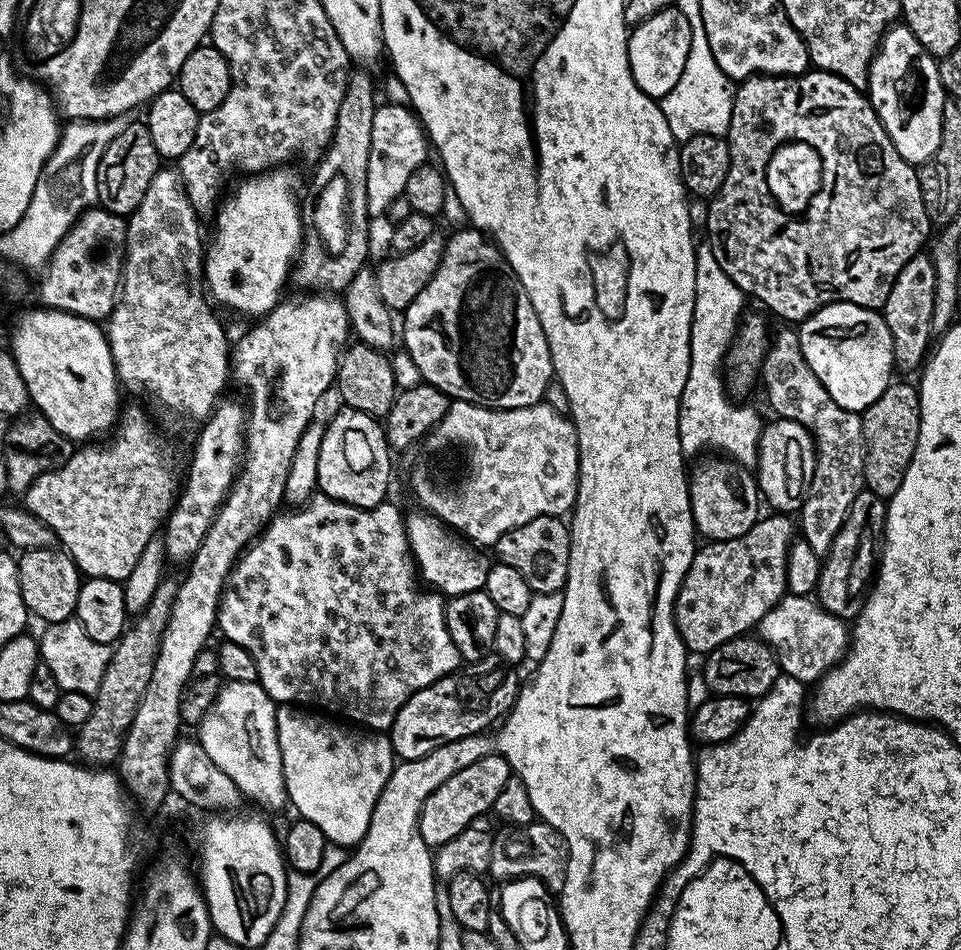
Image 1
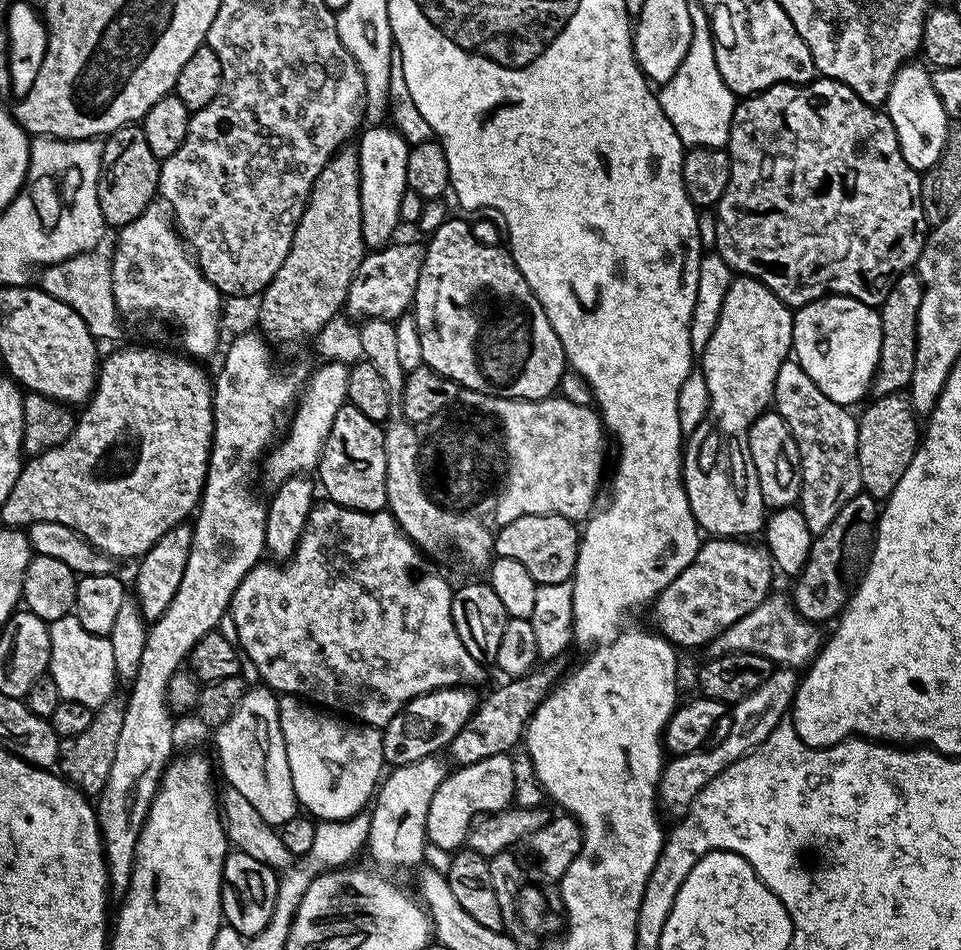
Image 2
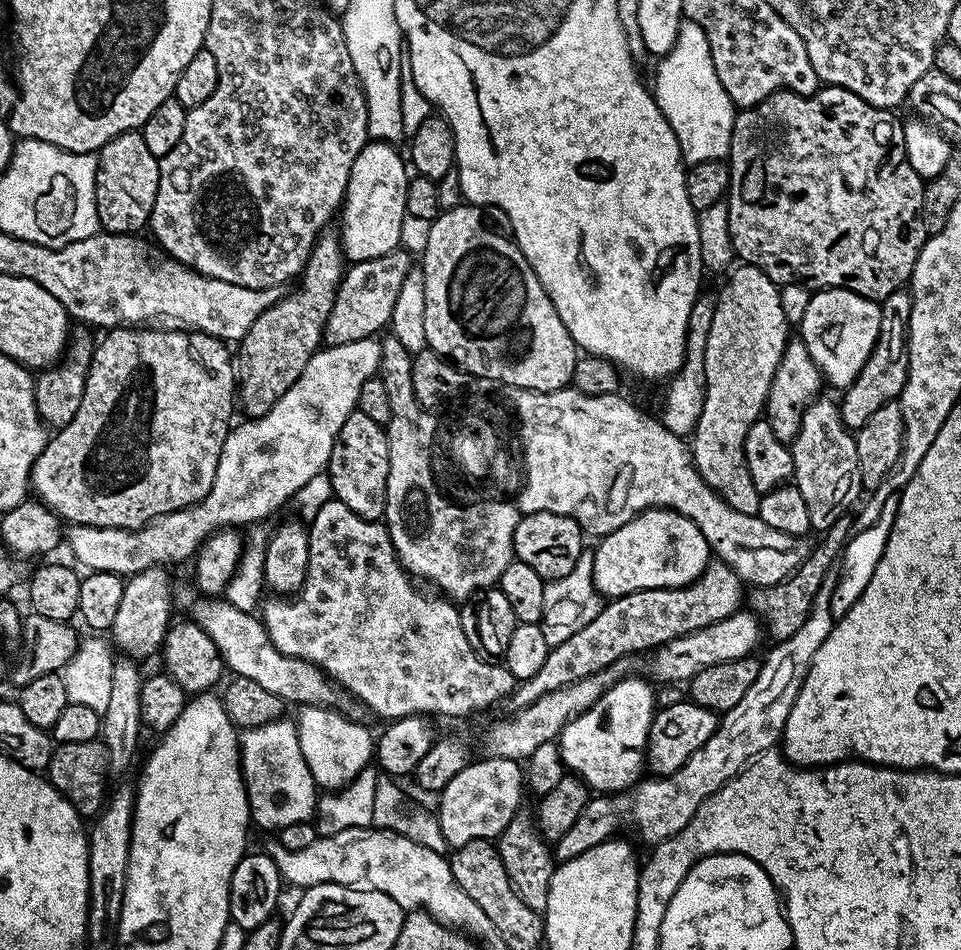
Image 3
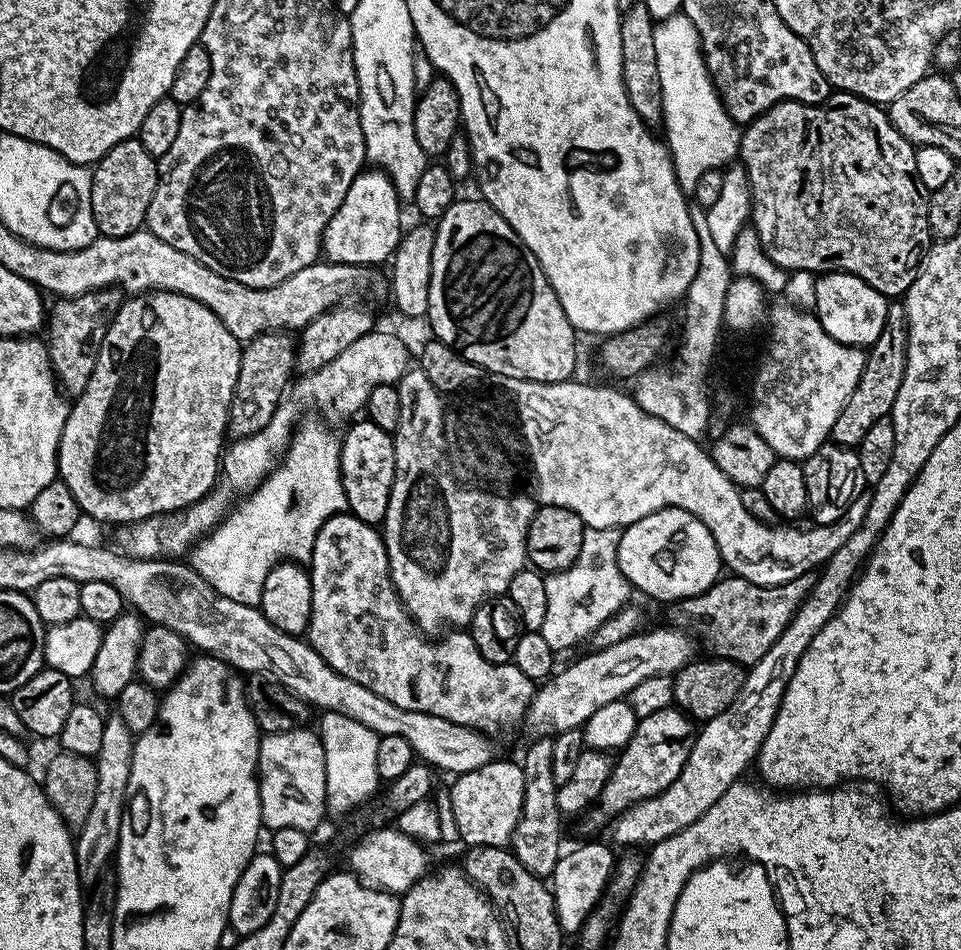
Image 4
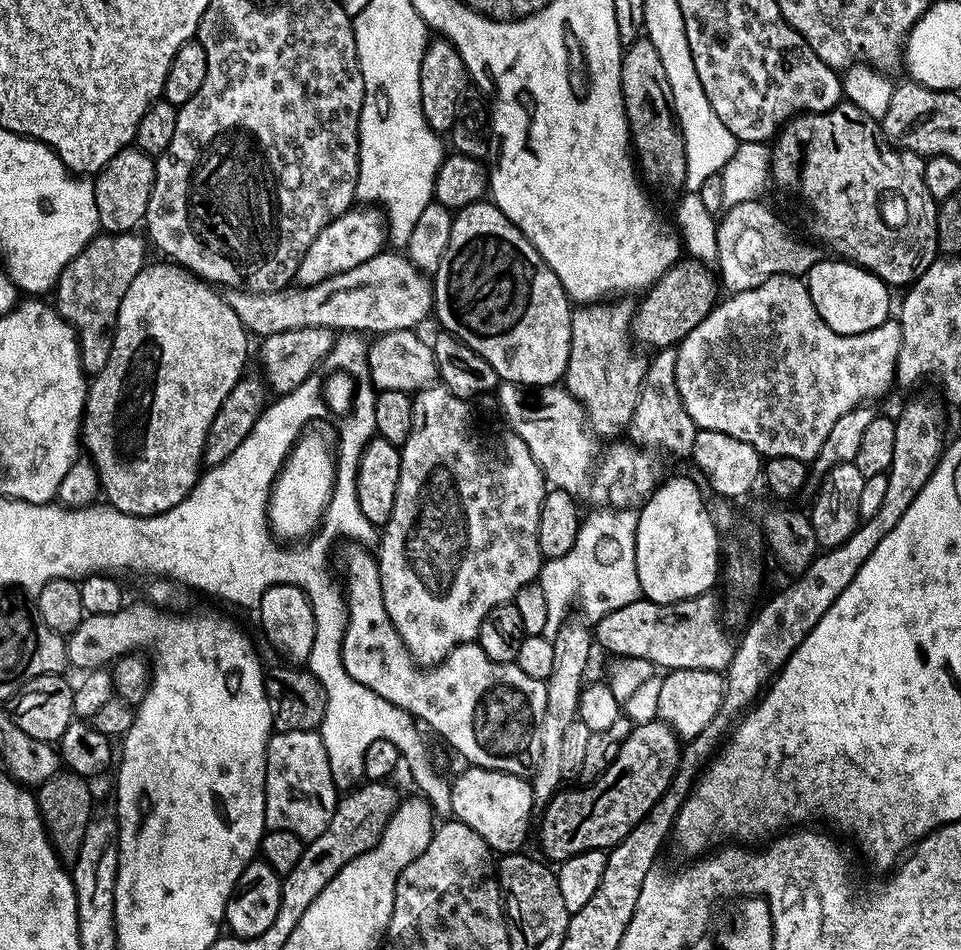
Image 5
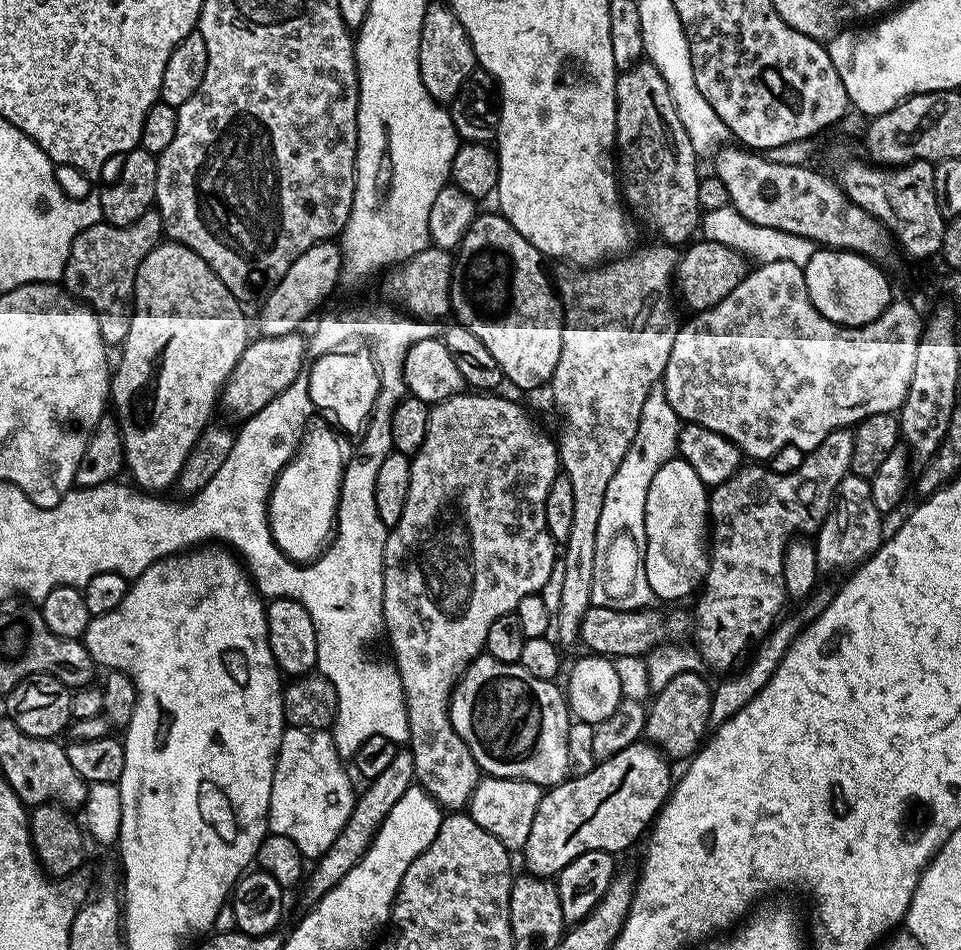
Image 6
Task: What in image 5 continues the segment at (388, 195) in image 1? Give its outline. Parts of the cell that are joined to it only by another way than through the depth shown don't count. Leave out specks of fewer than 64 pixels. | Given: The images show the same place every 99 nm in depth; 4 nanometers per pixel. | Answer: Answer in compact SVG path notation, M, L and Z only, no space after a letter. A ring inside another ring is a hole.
M364 206L361 212L349 210L340 215L337 220L330 222L310 242L310 250L302 258L302 262L296 271L295 283L303 286L317 284L334 274L342 274L354 266L362 266L370 258L374 258L386 248L386 221L384 213L379 207Z

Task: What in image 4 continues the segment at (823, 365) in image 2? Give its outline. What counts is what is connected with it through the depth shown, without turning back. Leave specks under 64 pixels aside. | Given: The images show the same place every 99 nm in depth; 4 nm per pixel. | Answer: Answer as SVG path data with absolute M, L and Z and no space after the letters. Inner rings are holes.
M826 272L817 280L820 281L816 284L814 315L822 330L826 330L826 334L830 334L830 338L834 338L839 344L854 348L872 345L878 334L882 334L882 326L886 323L889 306L886 297L854 274Z

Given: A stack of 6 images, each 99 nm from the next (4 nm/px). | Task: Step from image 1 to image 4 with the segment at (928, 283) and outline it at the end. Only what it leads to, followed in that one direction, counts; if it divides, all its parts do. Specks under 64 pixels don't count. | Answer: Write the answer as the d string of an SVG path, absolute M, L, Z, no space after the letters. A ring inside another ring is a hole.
M900 302L889 303L886 323L882 326L882 334L870 345L862 370L862 378L858 386L854 386L854 394L842 406L842 414L838 414L838 422L834 422L831 443L840 444L843 448L855 449L866 438L866 430L874 426L874 422L885 419L894 406L894 398L898 398L898 386L902 386L902 374L906 370L906 342L908 341L908 323L904 305Z

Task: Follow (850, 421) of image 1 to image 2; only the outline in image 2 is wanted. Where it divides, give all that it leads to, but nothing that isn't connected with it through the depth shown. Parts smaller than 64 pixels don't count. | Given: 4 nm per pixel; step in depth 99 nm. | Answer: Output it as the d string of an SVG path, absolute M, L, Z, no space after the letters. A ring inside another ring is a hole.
M795 358L784 361L778 370L778 378L774 386L774 408L790 426L794 434L794 442L798 442L800 465L802 466L802 486L798 507L806 518L806 526L810 526L813 537L822 534L834 518L838 518L838 510L842 506L853 503L856 492L861 491L860 471L858 470L858 430L857 417L851 416L849 409L838 402L830 402L818 386L802 370Z

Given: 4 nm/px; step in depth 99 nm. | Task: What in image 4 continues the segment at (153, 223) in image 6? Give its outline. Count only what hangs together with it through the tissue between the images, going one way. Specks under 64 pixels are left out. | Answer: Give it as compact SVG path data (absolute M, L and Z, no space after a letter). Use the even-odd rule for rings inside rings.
M101 288L98 292L60 298L55 303L46 316L48 357L63 395L75 398L85 390L90 374L94 374L94 362L98 362L104 335L120 308L122 296L116 288Z

